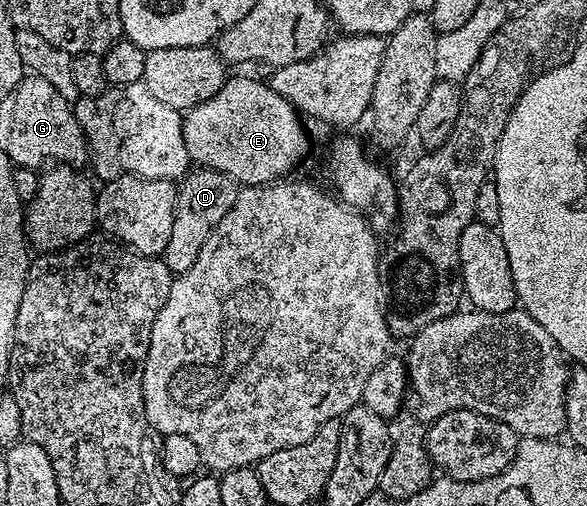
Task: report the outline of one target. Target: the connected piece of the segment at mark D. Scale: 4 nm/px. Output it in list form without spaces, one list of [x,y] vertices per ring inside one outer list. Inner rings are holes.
[[[198,167],[180,181],[177,189],[175,222],[171,222],[171,238],[163,253],[165,265],[169,267],[170,272],[180,274],[191,268],[195,258],[199,258],[199,250],[203,242],[207,242],[211,230],[215,230],[215,226],[223,222],[227,210],[235,206],[238,191],[239,185],[236,180],[210,168]]]

